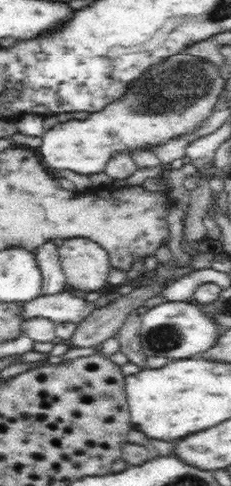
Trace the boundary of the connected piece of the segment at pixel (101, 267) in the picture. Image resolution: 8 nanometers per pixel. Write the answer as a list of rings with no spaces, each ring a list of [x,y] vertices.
[[[86,238],[67,239],[58,248],[70,287],[83,292],[105,293],[114,268],[107,250]]]

